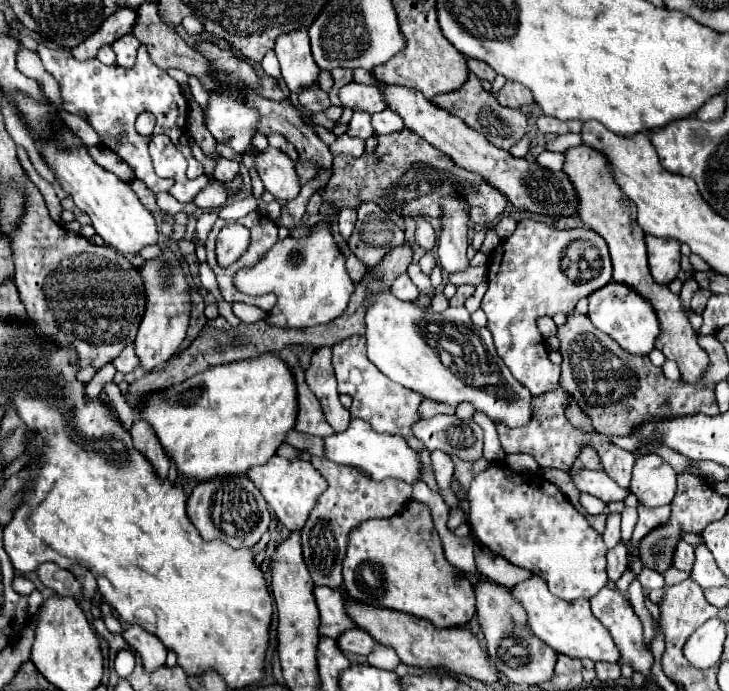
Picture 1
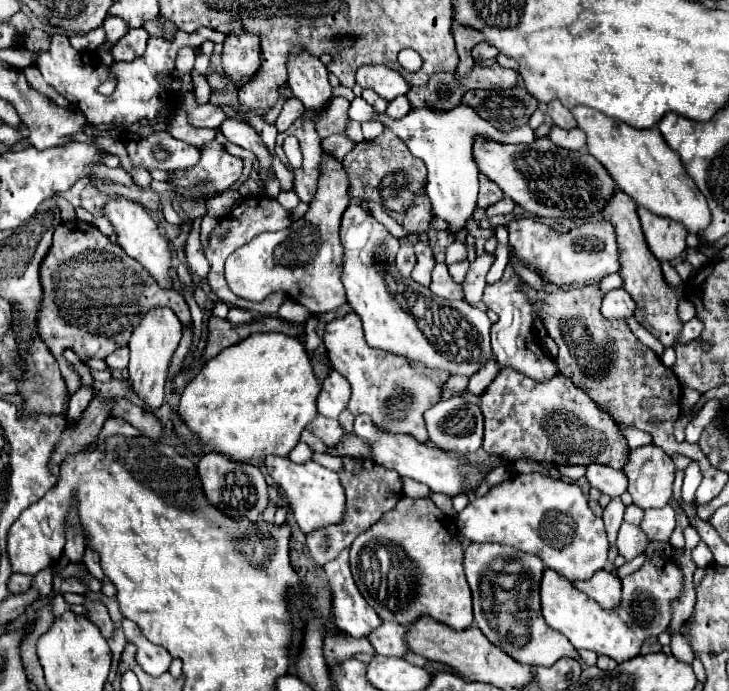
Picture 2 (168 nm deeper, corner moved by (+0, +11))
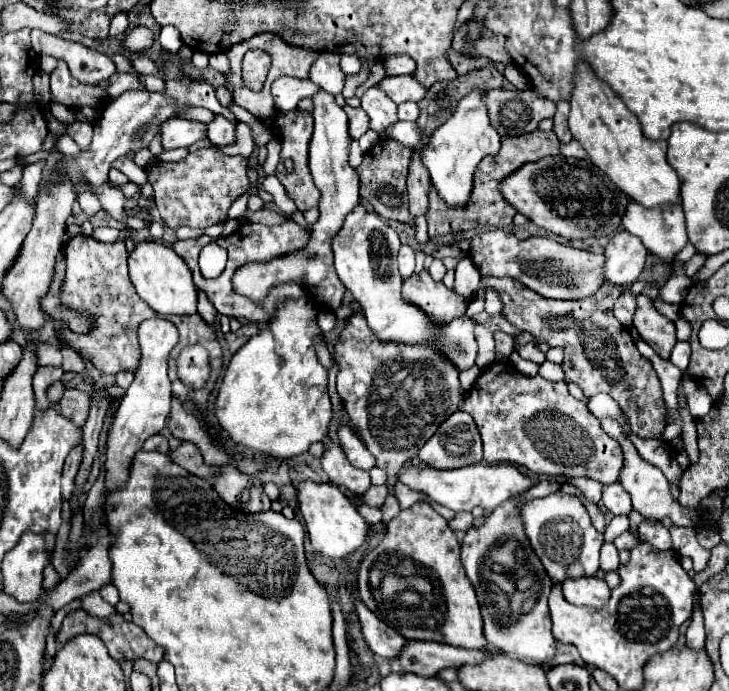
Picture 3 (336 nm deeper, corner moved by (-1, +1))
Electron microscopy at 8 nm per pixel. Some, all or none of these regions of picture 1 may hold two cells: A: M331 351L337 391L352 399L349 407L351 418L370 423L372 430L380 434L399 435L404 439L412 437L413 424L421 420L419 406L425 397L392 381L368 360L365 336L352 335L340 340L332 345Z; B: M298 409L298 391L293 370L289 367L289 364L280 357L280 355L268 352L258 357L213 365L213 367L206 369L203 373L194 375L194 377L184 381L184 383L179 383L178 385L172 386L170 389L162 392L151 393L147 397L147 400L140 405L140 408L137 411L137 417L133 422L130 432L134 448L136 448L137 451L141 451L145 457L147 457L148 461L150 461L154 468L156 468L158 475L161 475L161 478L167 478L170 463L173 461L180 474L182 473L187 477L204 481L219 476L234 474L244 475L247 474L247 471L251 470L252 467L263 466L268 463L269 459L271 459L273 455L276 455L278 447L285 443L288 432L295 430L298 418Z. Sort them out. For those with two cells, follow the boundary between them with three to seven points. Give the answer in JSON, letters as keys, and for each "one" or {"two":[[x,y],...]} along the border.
{"A":"one","B":{"two":[[137,417],[143,418],[153,428],[161,447],[172,460]]}}

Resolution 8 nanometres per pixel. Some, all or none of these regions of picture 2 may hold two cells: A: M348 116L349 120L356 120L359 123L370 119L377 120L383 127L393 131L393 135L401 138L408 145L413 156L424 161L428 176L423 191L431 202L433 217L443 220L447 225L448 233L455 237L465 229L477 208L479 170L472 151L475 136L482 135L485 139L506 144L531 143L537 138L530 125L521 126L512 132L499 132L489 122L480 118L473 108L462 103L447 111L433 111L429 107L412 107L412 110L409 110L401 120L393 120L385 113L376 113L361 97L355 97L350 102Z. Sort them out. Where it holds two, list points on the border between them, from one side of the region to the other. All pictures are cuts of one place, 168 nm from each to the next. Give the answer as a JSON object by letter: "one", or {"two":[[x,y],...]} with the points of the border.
{"A":"one"}

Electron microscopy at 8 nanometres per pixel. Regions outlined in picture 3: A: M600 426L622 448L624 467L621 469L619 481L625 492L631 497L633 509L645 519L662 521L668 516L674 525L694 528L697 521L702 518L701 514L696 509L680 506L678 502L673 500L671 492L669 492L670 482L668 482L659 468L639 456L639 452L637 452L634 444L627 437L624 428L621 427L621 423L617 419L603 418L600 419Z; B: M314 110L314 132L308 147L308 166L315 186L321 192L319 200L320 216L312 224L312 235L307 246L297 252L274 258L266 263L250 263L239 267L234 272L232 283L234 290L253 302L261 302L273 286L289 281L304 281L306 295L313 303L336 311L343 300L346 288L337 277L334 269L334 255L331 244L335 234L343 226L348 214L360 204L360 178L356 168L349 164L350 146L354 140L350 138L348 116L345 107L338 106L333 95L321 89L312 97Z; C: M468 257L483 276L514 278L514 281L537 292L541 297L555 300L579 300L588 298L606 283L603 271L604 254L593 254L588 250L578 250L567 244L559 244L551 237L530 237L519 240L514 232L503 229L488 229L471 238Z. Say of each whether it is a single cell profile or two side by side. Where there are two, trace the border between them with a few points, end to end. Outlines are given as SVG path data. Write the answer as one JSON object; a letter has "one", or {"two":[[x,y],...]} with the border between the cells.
{"A":"one","B":"one","C":"one"}

